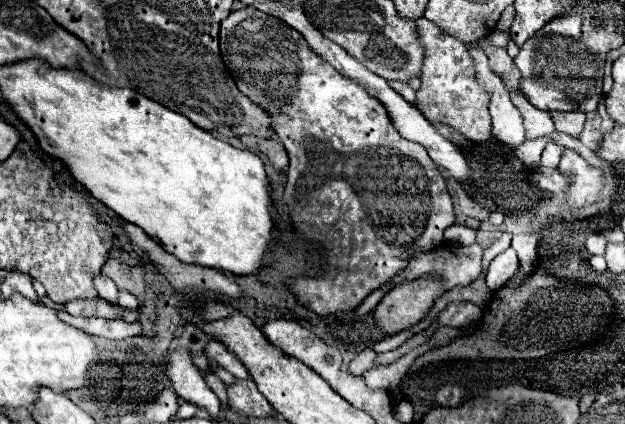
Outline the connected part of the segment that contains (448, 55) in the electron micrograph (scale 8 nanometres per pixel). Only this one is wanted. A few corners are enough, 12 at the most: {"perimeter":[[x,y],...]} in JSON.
{"perimeter":[[417,18],[425,66],[415,106],[475,142],[491,138],[473,56]]}

